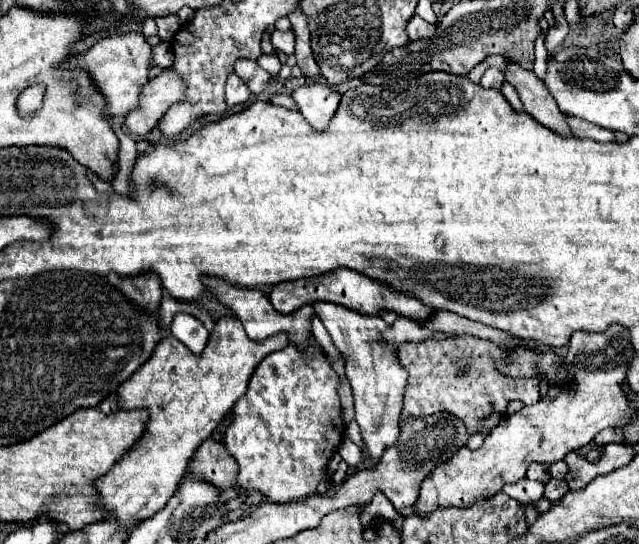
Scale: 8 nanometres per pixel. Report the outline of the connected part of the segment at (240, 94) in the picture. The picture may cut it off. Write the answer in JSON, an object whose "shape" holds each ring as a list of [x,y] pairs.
{"shape":[[[232,73],[226,81],[226,103],[232,105],[242,105],[250,99],[250,91],[248,87],[242,83],[242,79],[238,79],[236,73]]]}

